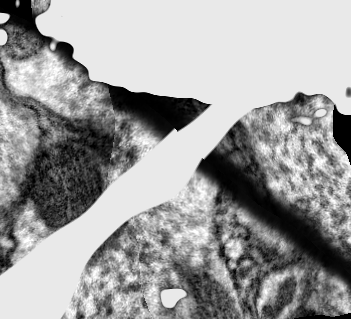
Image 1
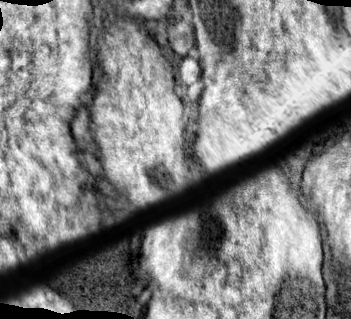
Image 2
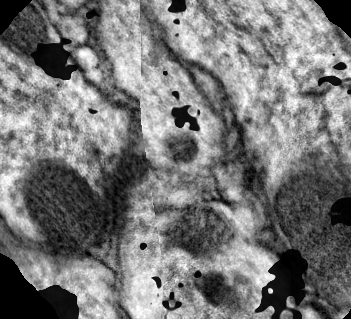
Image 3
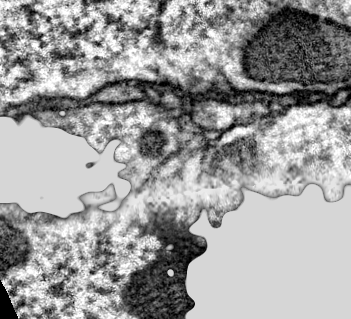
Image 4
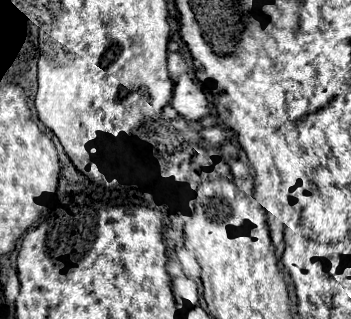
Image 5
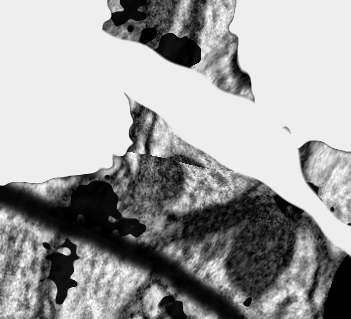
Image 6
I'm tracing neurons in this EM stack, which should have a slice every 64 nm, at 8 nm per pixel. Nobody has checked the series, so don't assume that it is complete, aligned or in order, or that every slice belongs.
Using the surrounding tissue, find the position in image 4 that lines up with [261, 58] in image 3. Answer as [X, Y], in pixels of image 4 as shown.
[110, 28]

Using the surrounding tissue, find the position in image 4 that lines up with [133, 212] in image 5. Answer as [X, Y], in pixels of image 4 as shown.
[143, 222]

